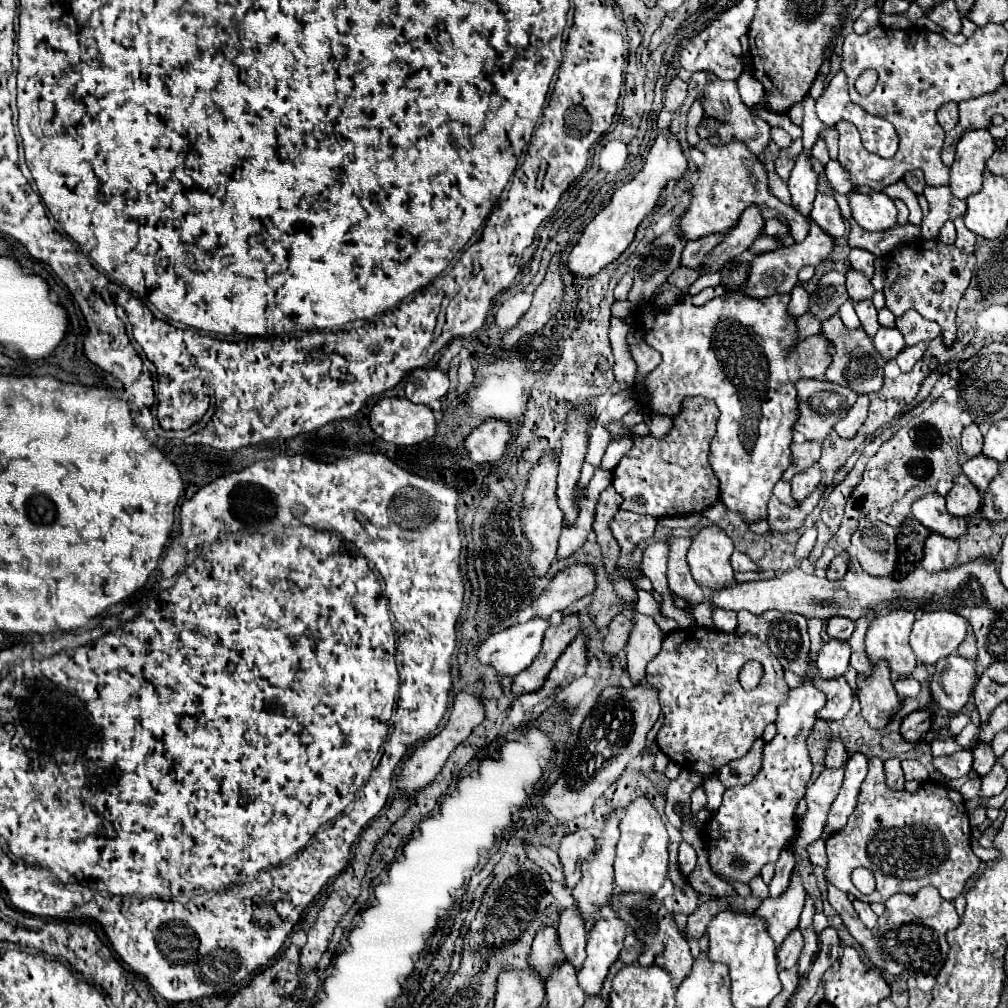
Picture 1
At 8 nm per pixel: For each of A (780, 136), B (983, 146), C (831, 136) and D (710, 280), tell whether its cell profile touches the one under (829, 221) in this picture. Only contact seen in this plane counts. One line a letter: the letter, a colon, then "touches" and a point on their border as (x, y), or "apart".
A: apart
B: apart
C: apart
D: apart

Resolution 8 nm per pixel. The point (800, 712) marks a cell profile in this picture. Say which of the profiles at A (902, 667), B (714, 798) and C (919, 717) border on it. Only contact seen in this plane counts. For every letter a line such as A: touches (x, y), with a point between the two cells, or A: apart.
A: apart
B: touches (720, 802)
C: apart

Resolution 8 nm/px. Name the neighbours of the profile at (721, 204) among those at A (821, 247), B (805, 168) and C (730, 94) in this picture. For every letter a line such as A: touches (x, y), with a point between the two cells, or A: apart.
A: touches (808, 232)
B: touches (799, 211)
C: touches (744, 143)

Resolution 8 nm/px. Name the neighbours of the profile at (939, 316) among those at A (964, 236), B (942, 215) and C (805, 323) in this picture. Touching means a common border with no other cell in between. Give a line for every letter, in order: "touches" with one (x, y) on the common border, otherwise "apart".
A: touches (963, 251)
B: touches (929, 239)
C: apart

